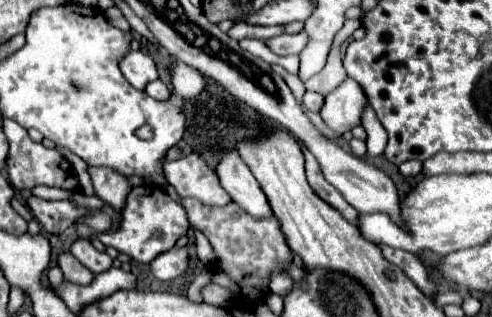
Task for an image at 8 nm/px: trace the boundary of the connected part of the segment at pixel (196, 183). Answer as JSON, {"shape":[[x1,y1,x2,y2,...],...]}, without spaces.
{"shape":[[197,152,173,162,165,162,163,174,165,180,175,186,177,194,183,194,183,198,191,196,207,206,231,204,231,196,219,184,217,174]]}

